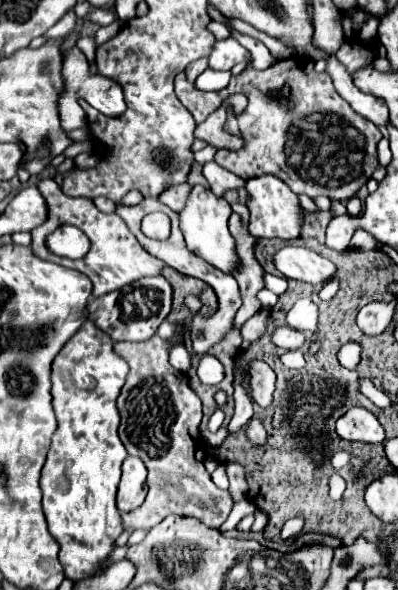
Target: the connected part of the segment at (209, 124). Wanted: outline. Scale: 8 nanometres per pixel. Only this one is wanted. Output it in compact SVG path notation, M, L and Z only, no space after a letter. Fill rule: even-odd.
M224 101L214 113L210 113L208 119L204 123L200 123L194 133L196 133L196 139L204 139L206 143L210 143L216 149L238 151L242 147L242 139L224 131L226 107L228 107L228 101Z

